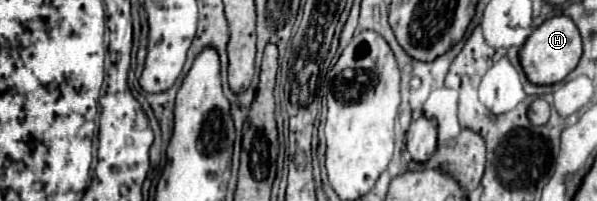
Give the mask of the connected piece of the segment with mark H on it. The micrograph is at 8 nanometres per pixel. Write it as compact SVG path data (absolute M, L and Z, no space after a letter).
M553 16L545 20L519 50L519 62L527 80L539 86L561 82L571 70L575 70L579 58L581 58L581 36L573 20L567 16Z

